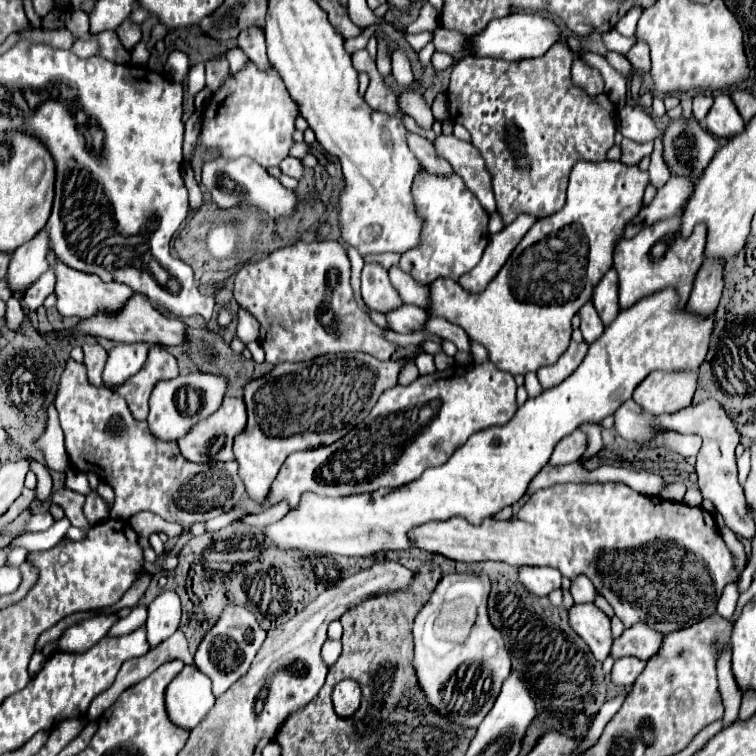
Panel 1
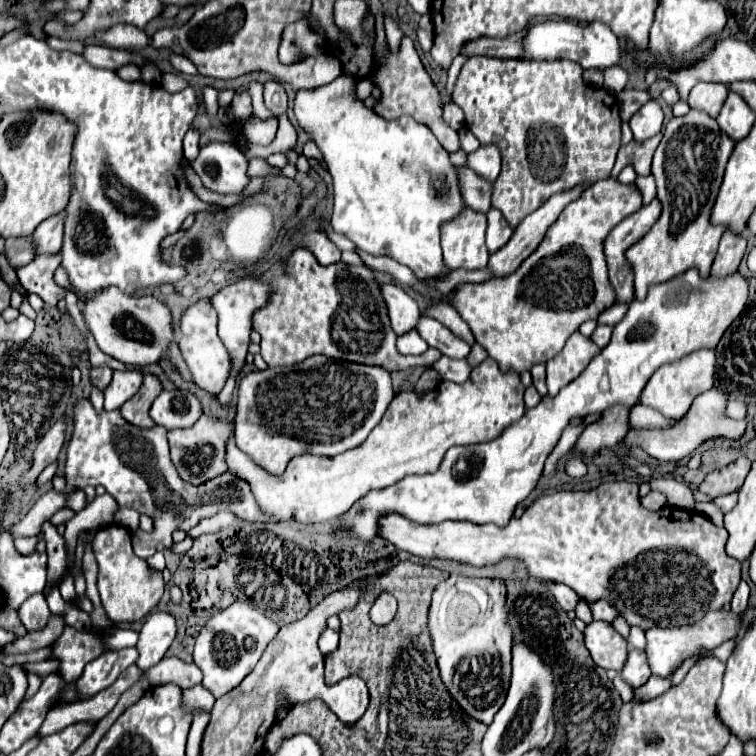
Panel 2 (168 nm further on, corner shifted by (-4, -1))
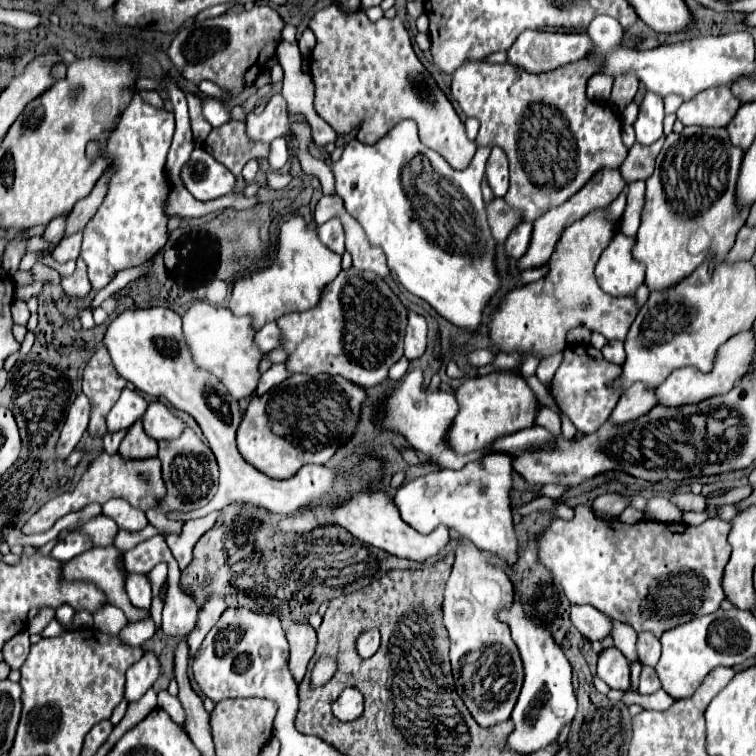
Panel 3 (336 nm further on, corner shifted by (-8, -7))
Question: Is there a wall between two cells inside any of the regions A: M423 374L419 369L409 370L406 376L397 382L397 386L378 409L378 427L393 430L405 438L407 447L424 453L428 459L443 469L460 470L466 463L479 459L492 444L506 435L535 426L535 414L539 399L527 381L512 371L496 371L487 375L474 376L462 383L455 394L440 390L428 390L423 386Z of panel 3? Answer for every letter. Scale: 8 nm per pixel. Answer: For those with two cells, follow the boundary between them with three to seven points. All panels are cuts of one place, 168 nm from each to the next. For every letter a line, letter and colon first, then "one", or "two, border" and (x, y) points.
A: two, border (455, 394), (458, 410), (446, 430), (444, 442), (458, 455), (483, 452)

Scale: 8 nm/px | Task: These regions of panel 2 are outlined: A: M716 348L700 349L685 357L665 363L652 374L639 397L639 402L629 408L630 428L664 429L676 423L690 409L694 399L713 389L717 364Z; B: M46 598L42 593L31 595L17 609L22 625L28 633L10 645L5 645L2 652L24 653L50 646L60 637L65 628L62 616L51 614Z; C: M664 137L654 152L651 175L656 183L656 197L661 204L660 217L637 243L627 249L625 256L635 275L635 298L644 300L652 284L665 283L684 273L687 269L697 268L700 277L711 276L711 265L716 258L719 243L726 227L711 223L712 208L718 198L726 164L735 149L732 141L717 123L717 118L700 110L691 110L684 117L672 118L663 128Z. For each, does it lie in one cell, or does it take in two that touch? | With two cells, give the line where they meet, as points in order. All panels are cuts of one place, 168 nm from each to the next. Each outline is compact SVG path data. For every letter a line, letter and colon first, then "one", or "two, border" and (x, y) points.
A: two, border (638, 402), (659, 411), (665, 417), (675, 420)
B: two, border (51, 614), (48, 622), (42, 628), (28, 632)
C: one

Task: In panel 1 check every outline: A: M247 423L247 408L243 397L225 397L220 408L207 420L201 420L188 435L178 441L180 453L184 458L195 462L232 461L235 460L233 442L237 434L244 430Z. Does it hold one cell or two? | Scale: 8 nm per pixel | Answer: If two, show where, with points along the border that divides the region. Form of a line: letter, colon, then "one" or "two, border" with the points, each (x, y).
A: one

